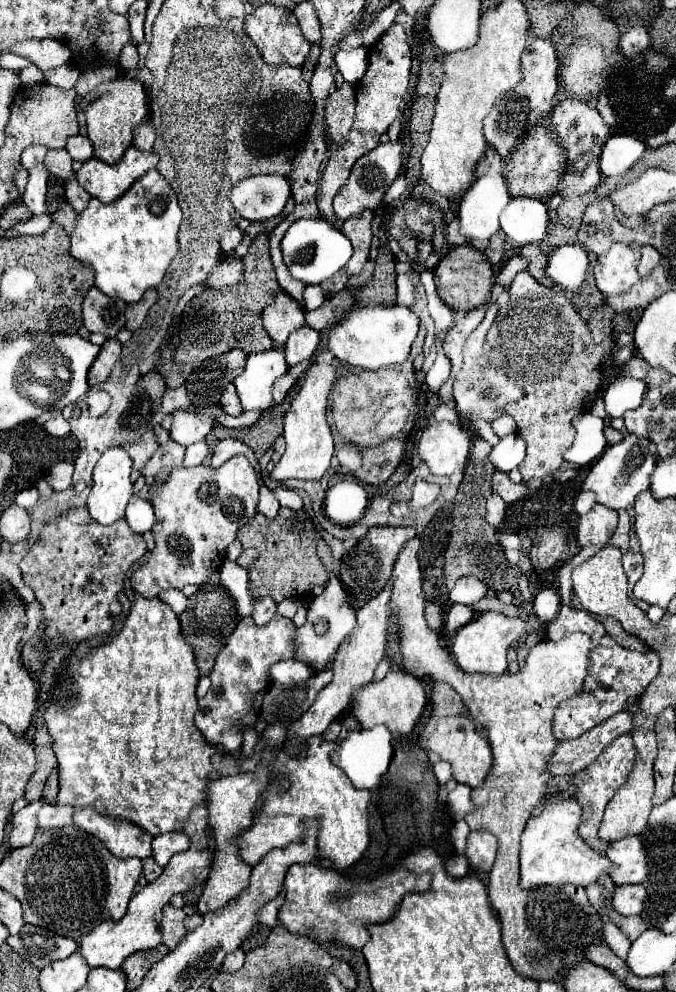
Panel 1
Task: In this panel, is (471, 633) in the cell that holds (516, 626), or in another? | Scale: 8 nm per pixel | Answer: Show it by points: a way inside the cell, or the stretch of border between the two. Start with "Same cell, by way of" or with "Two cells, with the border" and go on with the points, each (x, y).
Same cell, by way of (493, 625)

